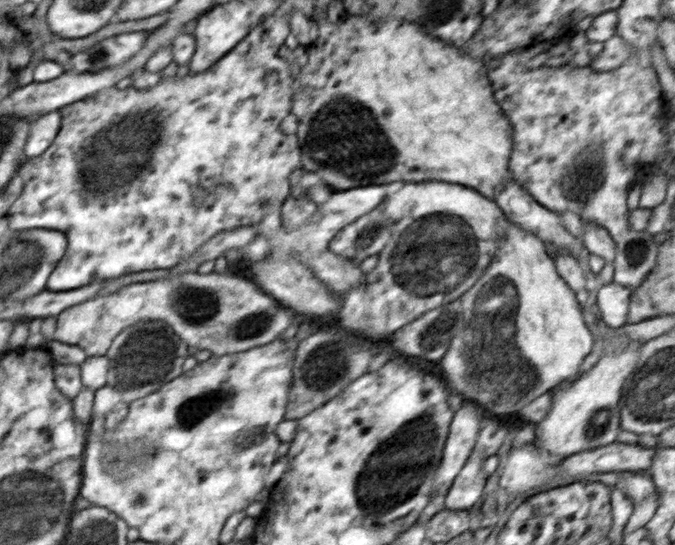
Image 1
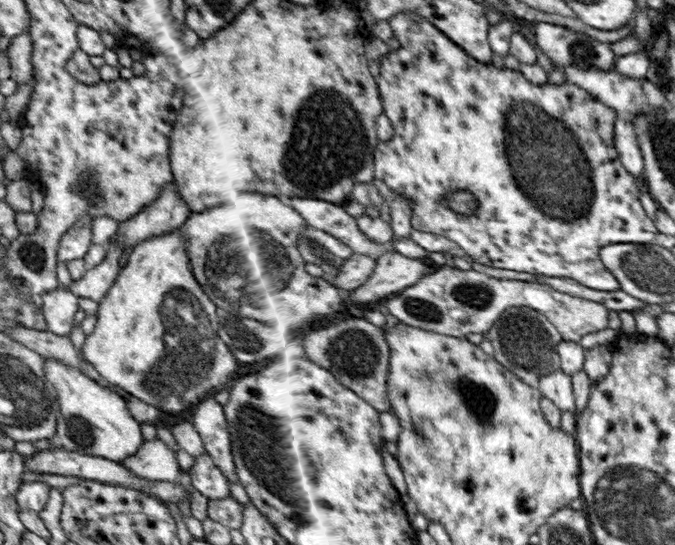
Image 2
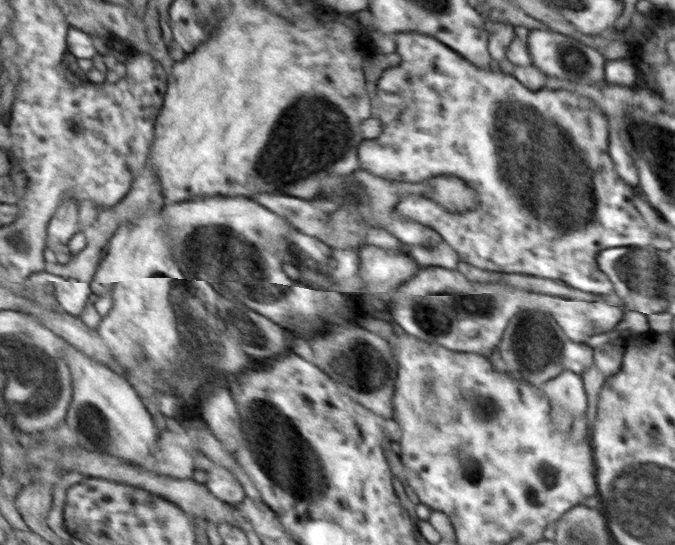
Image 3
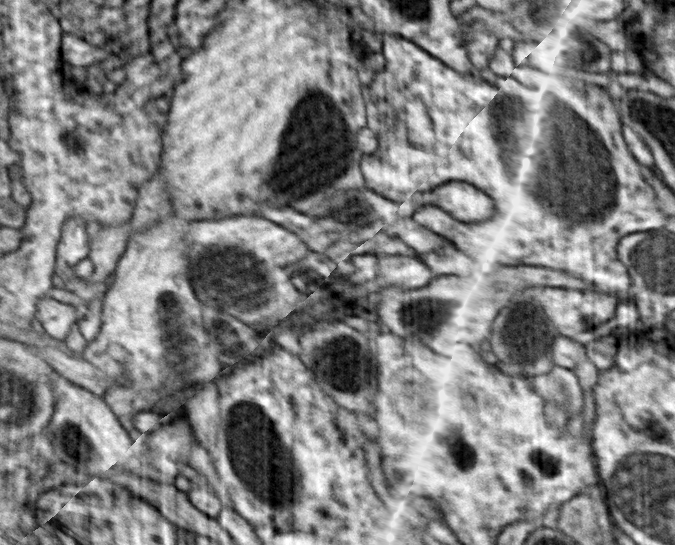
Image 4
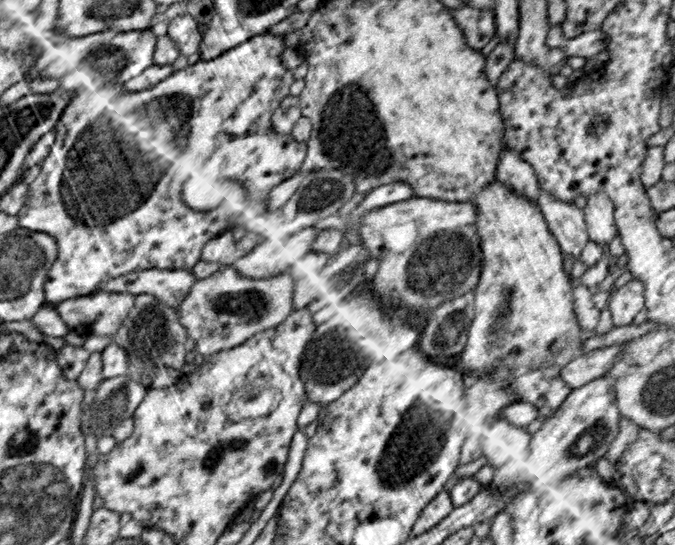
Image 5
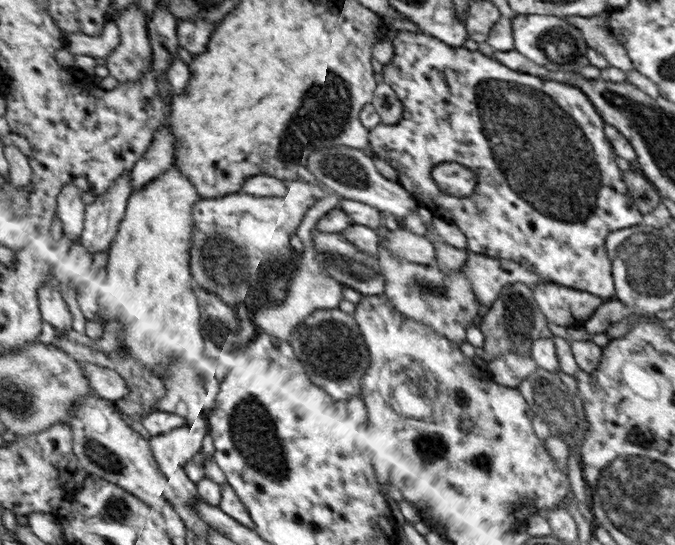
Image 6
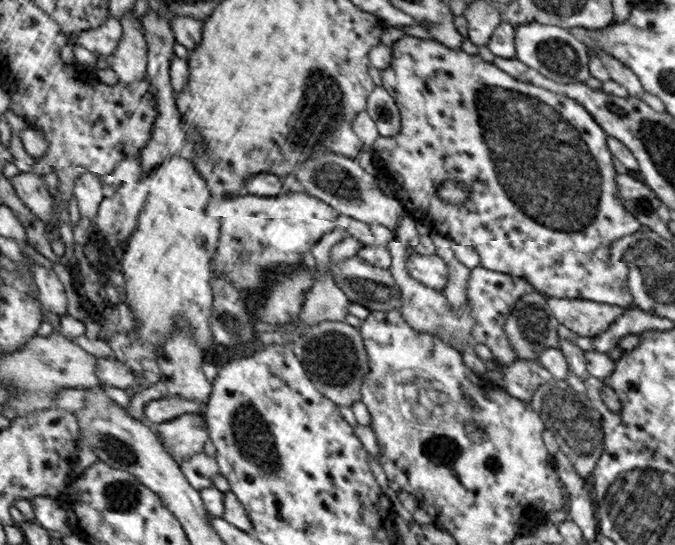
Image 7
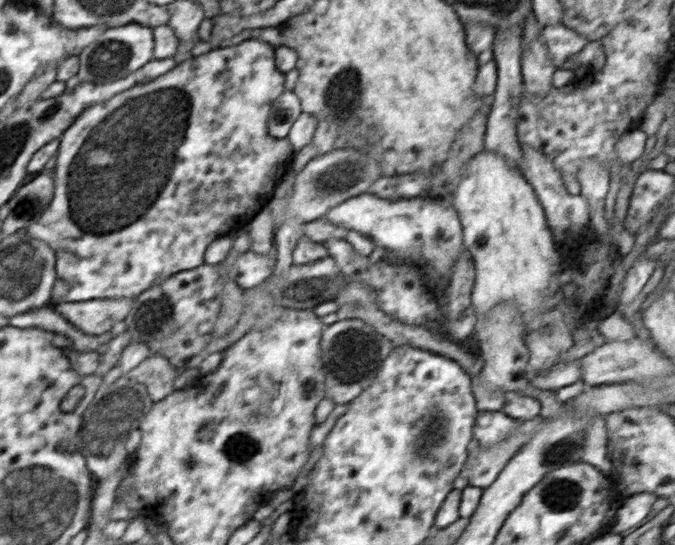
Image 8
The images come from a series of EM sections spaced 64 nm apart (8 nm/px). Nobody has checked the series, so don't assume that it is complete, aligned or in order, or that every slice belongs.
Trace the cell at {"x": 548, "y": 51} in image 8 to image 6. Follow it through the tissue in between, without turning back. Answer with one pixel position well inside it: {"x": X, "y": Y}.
{"x": 85, "y": 45}

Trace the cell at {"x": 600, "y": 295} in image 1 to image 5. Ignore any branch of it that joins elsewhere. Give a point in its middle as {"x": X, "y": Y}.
{"x": 626, "y": 302}

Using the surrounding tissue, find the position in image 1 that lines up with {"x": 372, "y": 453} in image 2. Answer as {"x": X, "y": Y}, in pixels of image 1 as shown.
{"x": 305, "y": 454}

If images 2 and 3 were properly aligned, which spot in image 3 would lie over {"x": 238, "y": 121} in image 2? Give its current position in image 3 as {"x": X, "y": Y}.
{"x": 217, "y": 131}

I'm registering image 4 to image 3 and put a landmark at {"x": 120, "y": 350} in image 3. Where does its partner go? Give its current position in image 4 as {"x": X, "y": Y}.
{"x": 103, "y": 372}

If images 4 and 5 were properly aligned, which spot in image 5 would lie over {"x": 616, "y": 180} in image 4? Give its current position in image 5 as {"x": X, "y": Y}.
{"x": 61, "y": 179}

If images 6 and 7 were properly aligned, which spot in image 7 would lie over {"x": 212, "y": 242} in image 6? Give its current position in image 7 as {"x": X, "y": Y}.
{"x": 235, "y": 242}

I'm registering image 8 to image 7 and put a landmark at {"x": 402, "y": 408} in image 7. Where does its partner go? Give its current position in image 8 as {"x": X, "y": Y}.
{"x": 280, "y": 406}

